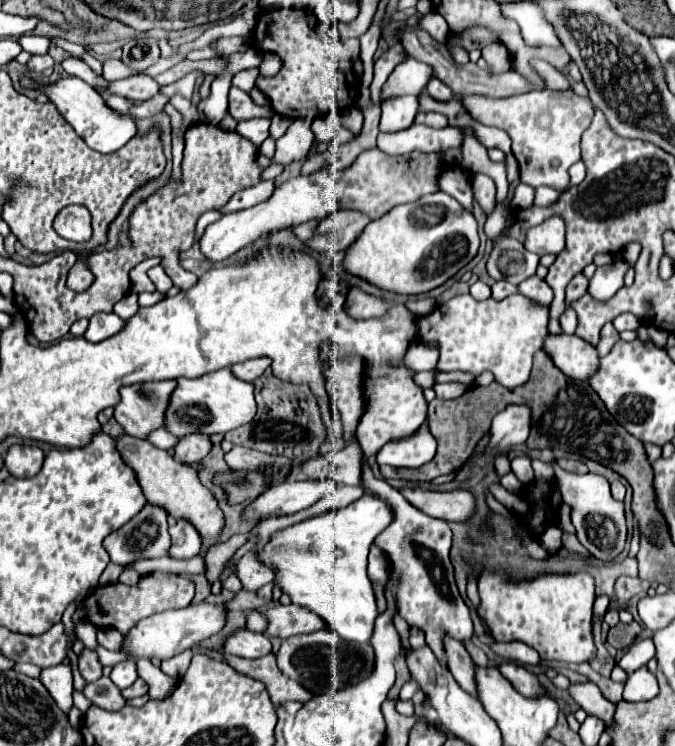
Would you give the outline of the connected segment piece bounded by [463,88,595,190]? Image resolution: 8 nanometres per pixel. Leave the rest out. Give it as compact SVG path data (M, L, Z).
M537 90L521 96L493 98L483 94L463 96L463 106L475 120L509 132L513 140L513 156L519 162L521 182L553 188L569 188L569 168L581 160L579 138L589 128L595 108L589 98L575 96L573 90Z

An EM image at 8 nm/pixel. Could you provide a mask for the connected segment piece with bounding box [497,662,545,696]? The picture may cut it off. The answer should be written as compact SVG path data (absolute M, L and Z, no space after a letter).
M503 662L497 666L499 672L523 694L523 696L535 696L535 694L545 694L543 688L539 686L537 676L527 672L523 666L517 666L513 662Z

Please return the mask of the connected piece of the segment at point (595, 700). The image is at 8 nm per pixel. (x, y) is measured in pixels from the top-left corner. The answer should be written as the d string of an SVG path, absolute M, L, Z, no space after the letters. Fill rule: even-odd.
M581 682L581 684L571 684L569 686L569 694L571 698L587 712L593 716L599 716L605 722L613 720L613 712L615 712L615 704L609 702L607 698L603 698L601 690L597 688L595 682Z

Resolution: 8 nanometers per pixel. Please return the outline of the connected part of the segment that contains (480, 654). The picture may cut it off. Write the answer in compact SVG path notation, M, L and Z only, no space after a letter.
M469 642L465 646L467 646L467 650L469 650L469 654L471 654L471 658L473 658L473 662L477 666L481 666L481 668L487 668L489 666L489 660L487 660L487 656L485 656L485 652L481 648L477 648L473 642Z

